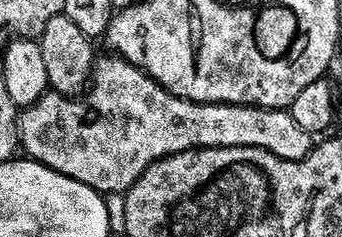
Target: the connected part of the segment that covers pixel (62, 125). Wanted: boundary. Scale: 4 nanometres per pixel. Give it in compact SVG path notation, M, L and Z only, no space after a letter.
M115 54L97 55L96 62L92 66L92 78L90 83L85 87L84 91L79 95L64 96L61 92L53 92L51 90L44 92L42 98L38 98L38 102L34 102L28 108L23 109L19 113L20 117L20 148L25 157L37 160L41 166L45 168L53 168L58 170L59 176L68 176L73 182L85 184L89 190L97 194L109 193L125 193L130 186L134 186L134 182L138 182L140 175L146 171L149 166L156 160L166 158L170 154L178 154L185 152L191 148L221 148L222 146L254 146L266 150L270 154L278 154L278 158L286 158L287 160L301 160L306 158L306 154L314 146L313 133L302 130L302 126L298 126L298 122L294 122L291 111L282 108L252 108L249 104L203 104L202 102L194 102L187 100L181 96L174 95L170 90L166 90L154 78L150 78L141 68L134 66L130 62L126 62L126 58Z

